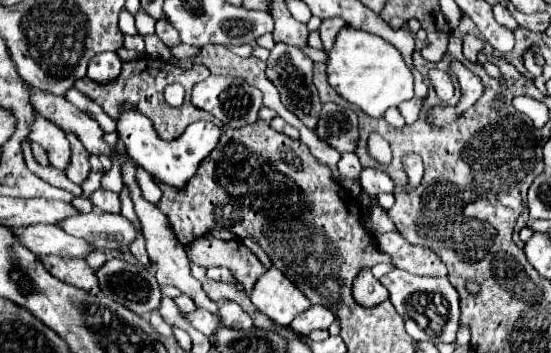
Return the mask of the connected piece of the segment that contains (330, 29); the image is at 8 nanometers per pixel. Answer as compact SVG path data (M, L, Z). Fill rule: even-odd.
M324 19L322 25L320 25L320 37L322 37L322 45L324 45L324 51L330 51L332 45L334 45L334 39L338 35L338 31L344 27L346 23L342 19Z

